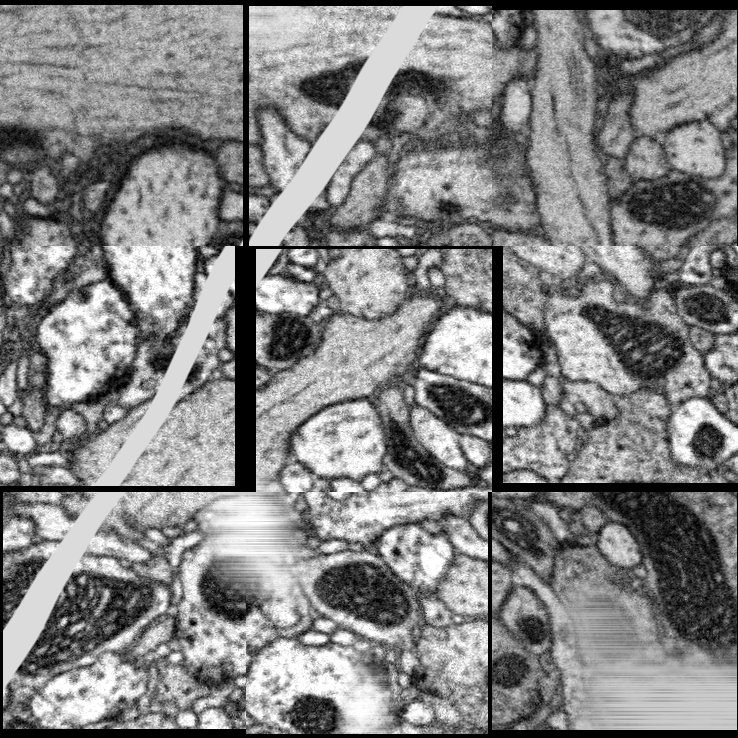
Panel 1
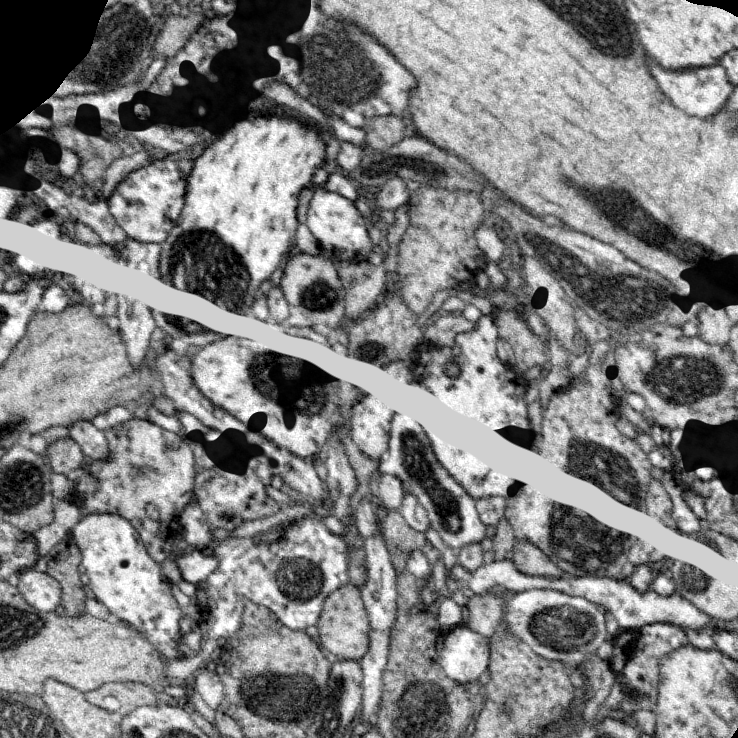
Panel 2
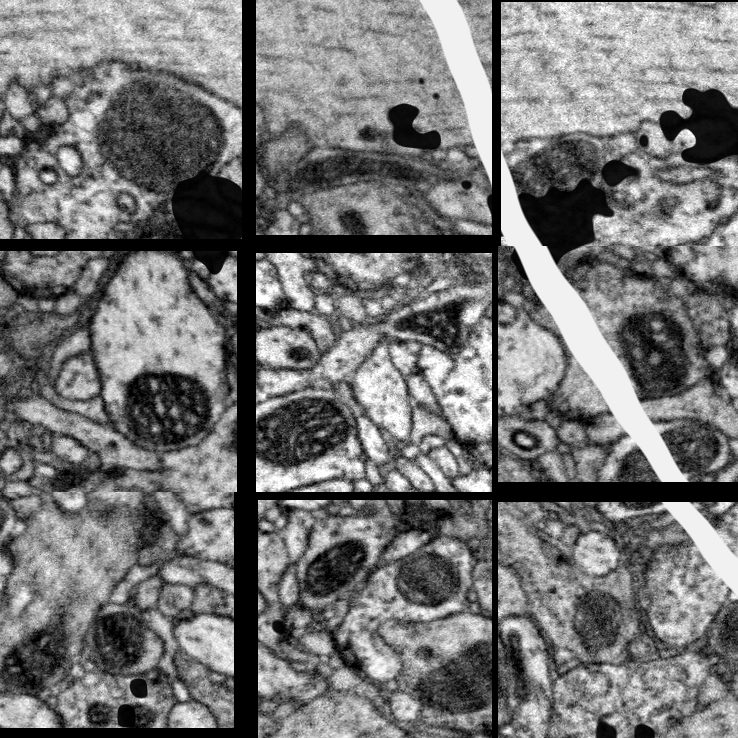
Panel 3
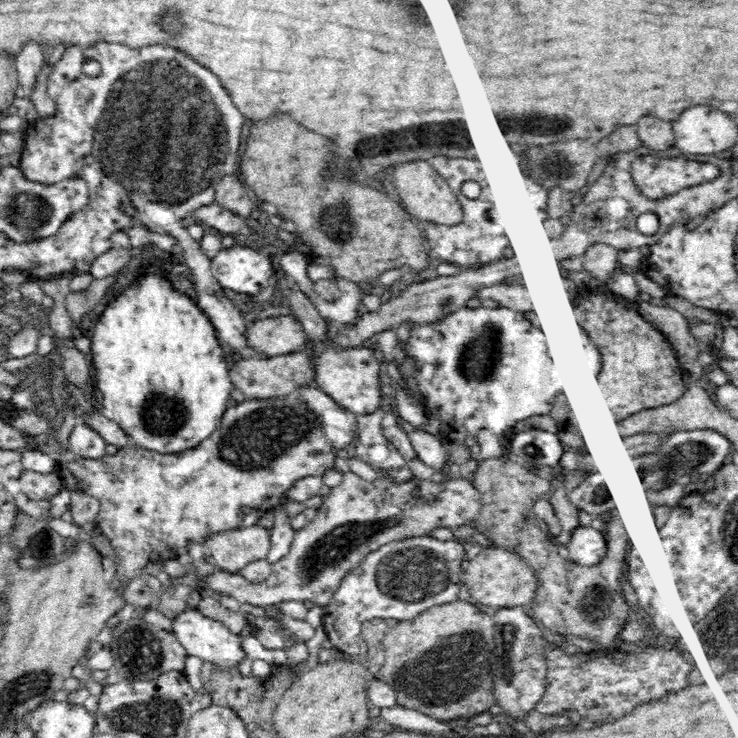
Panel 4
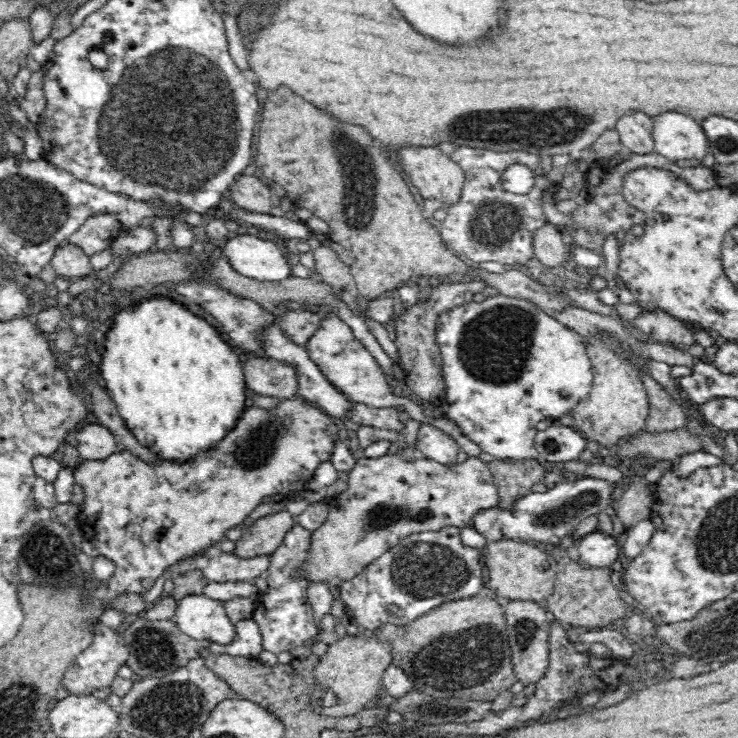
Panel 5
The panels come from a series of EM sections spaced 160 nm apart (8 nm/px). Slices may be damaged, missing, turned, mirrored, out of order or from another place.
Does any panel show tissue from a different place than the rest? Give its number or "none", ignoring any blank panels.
none

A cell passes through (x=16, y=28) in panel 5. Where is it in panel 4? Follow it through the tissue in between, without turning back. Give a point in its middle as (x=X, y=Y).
(x=0, y=90)

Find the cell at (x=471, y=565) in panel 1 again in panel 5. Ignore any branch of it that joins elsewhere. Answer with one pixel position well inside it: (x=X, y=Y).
(x=516, y=571)

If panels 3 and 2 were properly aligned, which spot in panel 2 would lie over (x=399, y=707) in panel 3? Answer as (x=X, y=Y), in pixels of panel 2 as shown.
(x=206, y=672)

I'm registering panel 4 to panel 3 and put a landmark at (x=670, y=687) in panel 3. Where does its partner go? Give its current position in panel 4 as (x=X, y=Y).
(x=674, y=672)

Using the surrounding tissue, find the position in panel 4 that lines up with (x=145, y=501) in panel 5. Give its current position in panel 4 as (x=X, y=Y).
(x=138, y=504)

